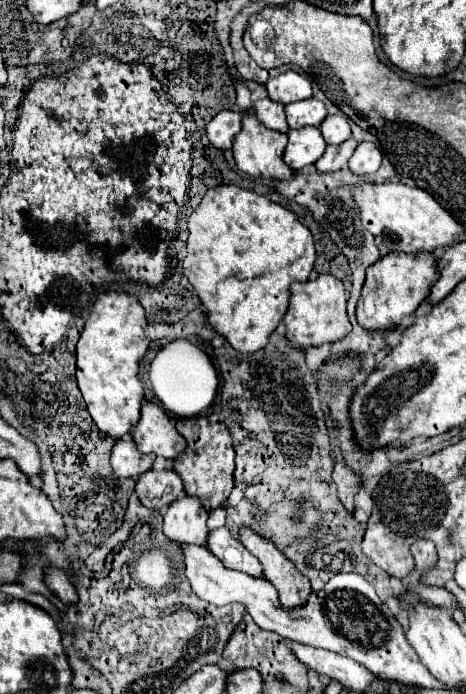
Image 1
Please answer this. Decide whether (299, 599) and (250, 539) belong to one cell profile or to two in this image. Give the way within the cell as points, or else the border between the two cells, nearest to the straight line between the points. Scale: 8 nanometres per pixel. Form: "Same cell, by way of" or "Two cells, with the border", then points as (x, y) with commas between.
Same cell, by way of (298, 600)

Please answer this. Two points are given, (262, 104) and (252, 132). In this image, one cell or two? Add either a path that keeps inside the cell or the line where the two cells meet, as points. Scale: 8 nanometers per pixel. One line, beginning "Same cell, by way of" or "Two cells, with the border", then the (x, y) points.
Two cells, with the border (252, 110), (254, 111), (255, 117), (263, 125), (265, 125), (265, 127), (287, 134)

